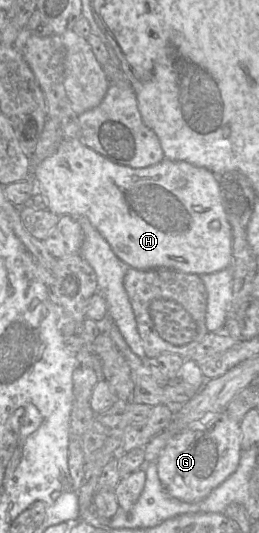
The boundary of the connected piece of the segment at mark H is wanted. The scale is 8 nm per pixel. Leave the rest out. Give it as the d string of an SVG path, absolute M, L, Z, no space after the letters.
M80 138L63 140L55 153L43 160L34 170L34 181L37 187L37 193L40 193L47 199L47 209L51 212L63 216L83 216L89 219L91 224L101 233L101 235L110 244L114 253L129 268L135 269L158 269L166 268L176 271L191 273L197 275L212 274L228 268L232 263L232 229L227 219L223 207L219 185L214 174L203 167L183 161L172 161L164 159L160 163L145 167L132 168L126 165L115 163L102 156L98 152L84 145Z

